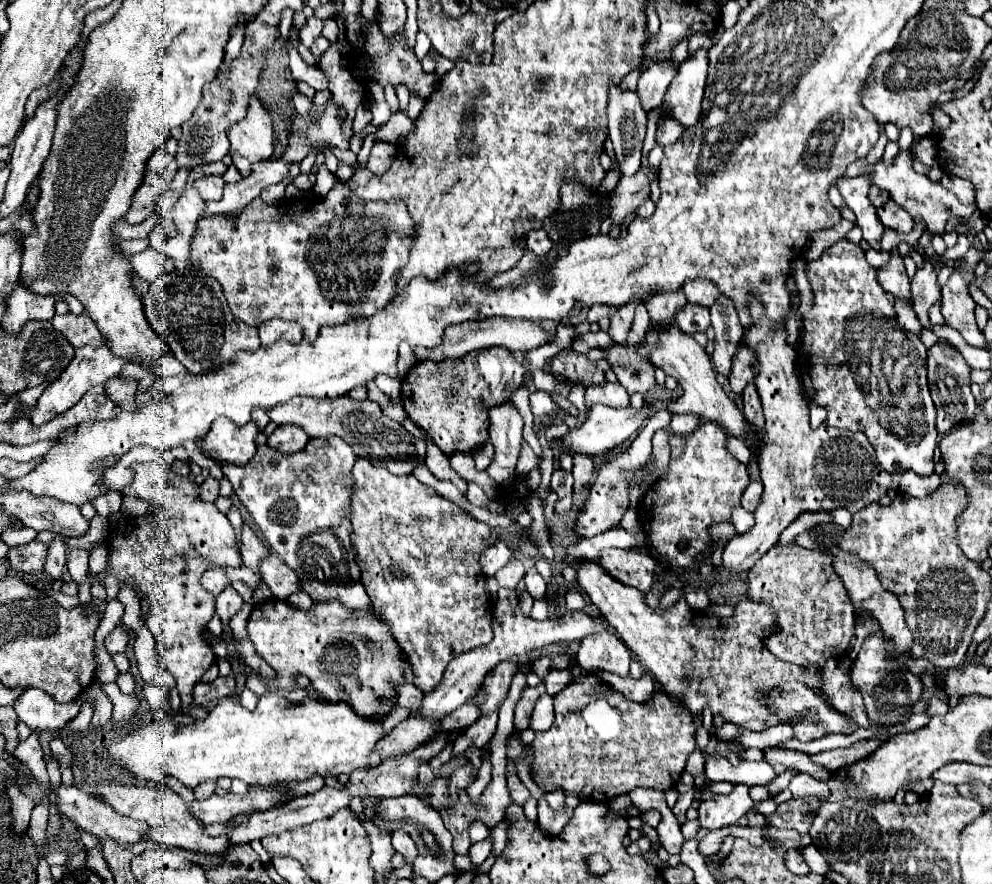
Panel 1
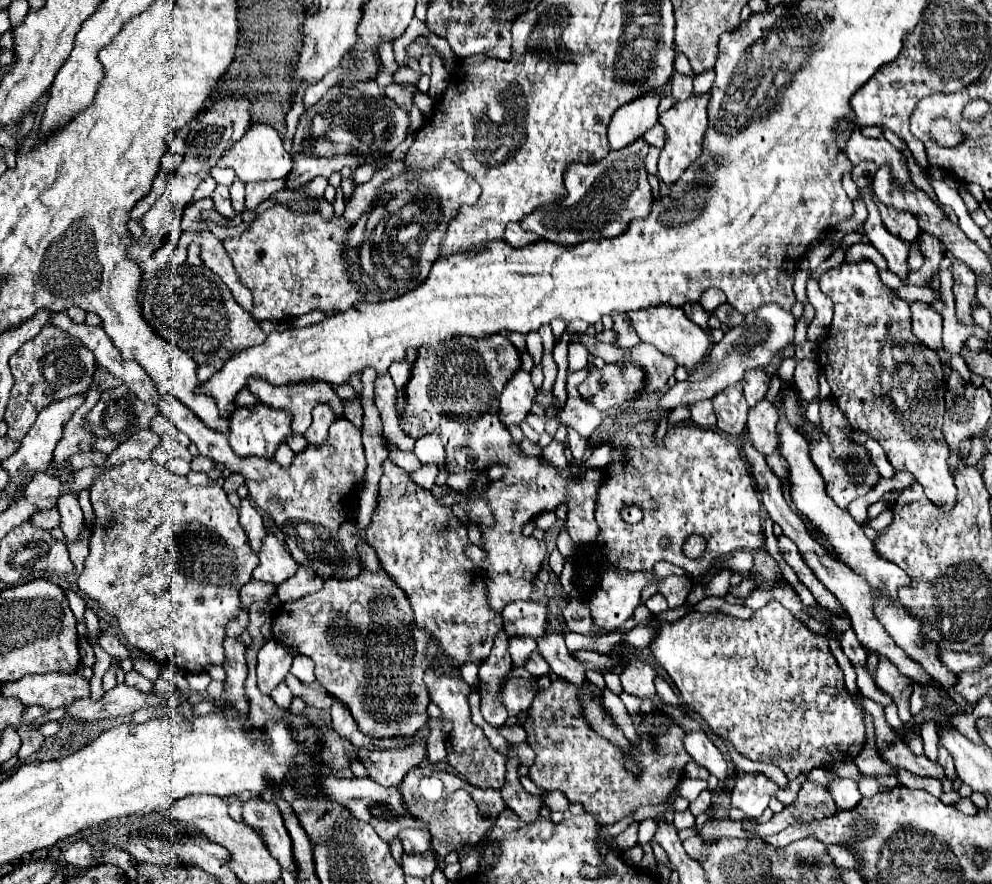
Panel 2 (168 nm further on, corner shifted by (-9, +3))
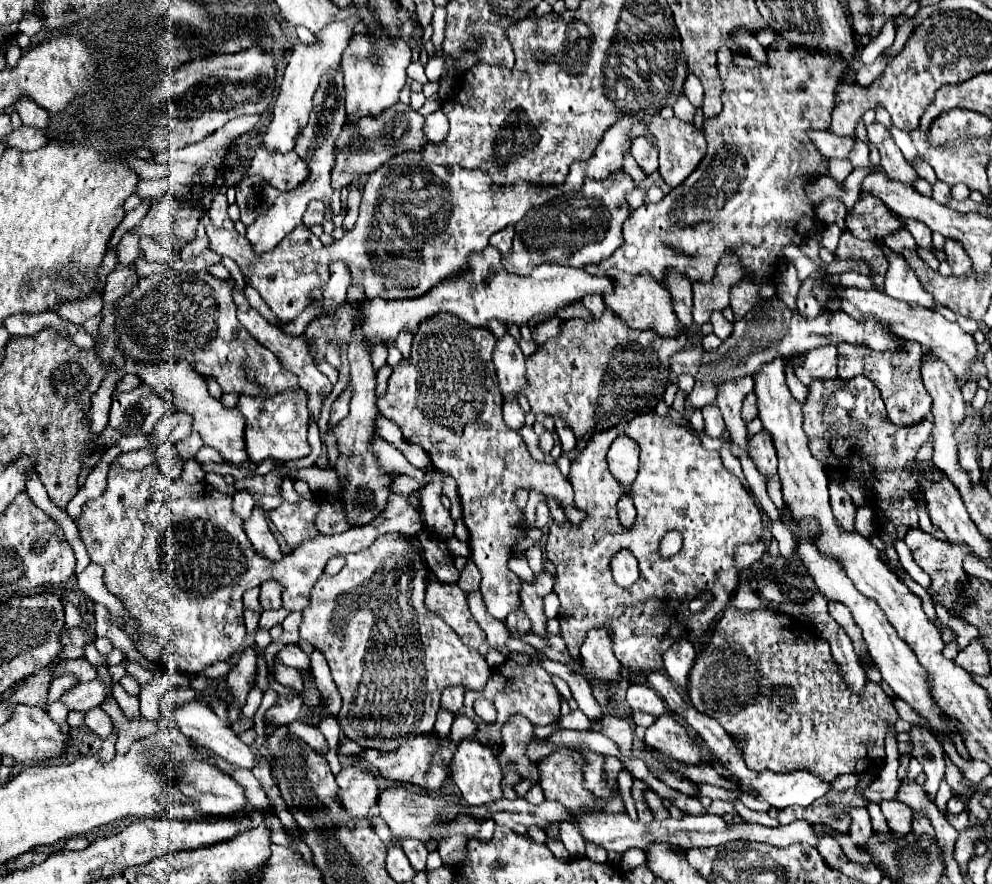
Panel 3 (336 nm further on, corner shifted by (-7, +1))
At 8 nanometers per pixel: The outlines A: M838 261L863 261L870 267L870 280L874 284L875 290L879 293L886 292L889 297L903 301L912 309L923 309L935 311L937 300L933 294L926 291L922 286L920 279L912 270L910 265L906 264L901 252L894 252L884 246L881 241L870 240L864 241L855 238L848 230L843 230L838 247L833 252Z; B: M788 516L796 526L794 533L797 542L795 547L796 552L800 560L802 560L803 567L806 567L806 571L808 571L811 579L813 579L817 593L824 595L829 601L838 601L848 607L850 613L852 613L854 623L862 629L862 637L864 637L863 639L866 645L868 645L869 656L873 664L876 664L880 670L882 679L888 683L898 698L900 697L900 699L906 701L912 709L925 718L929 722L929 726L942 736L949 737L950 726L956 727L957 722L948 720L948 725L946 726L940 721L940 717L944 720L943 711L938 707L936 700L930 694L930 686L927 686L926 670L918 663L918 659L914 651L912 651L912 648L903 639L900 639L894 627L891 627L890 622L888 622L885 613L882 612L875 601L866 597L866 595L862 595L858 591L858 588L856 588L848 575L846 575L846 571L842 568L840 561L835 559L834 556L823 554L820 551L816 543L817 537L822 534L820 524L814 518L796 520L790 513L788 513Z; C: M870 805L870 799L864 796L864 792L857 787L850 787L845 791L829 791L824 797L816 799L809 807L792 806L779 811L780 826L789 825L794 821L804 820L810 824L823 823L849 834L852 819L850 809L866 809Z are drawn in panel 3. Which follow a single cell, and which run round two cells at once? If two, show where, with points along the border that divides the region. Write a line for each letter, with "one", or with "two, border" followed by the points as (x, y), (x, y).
A: two, border (886, 247), (883, 250), (888, 258), (888, 265), (884, 275), (885, 291)
B: one
C: one

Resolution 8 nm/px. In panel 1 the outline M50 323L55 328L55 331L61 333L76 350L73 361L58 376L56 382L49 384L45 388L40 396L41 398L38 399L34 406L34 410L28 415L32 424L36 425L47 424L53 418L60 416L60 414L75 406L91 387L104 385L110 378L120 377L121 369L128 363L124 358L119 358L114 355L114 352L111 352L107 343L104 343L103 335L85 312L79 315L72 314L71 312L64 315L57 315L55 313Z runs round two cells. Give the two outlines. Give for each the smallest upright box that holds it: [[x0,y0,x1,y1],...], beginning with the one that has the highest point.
[[50,312,104,349],[28,343,127,425]]

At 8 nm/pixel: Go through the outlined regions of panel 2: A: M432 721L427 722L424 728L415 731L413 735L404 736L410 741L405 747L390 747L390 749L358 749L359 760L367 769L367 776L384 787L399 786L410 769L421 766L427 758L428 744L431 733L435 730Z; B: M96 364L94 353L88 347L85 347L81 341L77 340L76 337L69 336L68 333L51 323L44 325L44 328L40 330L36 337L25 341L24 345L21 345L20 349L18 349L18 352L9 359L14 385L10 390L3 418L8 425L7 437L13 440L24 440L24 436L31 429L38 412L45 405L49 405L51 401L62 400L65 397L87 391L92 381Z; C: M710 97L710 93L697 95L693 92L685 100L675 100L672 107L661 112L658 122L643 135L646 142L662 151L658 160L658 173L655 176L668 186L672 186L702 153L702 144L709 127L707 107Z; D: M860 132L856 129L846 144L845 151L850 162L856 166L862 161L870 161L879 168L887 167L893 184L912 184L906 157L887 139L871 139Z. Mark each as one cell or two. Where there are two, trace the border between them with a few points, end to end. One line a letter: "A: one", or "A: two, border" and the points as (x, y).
A: one
B: one
C: two, border (658, 122), (666, 132), (666, 140), (661, 150)
D: one

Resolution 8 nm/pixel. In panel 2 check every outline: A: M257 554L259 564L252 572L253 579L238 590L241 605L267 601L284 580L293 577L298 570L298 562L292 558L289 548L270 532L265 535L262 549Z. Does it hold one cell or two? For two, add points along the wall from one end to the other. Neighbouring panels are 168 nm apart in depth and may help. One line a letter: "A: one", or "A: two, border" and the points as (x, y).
A: two, border (253, 578), (264, 583), (274, 584), (278, 588)

